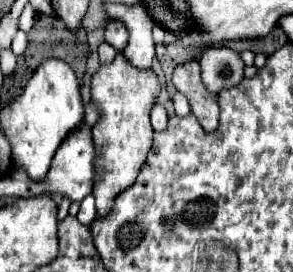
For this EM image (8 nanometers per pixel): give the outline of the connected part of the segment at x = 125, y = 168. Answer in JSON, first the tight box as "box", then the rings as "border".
{"box":[91,54,159,216],"border":[[[121,54],[109,64],[101,66],[93,76],[93,102],[101,108],[103,116],[99,124],[91,130],[97,160],[93,176],[93,198],[97,204],[97,216],[107,216],[113,208],[113,200],[125,188],[133,186],[133,180],[141,172],[145,158],[153,142],[153,128],[149,122],[149,112],[159,94],[159,80],[153,70],[137,70],[125,62]]]}

